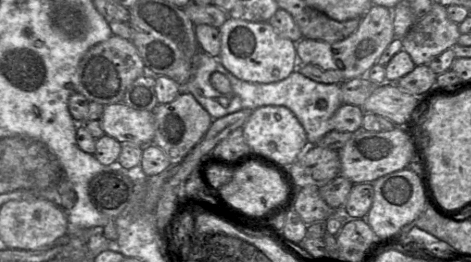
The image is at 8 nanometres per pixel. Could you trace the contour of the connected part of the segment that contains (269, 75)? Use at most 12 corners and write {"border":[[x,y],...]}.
{"border":[[229,17],[218,59],[240,80],[297,69],[296,43],[268,22]]}

